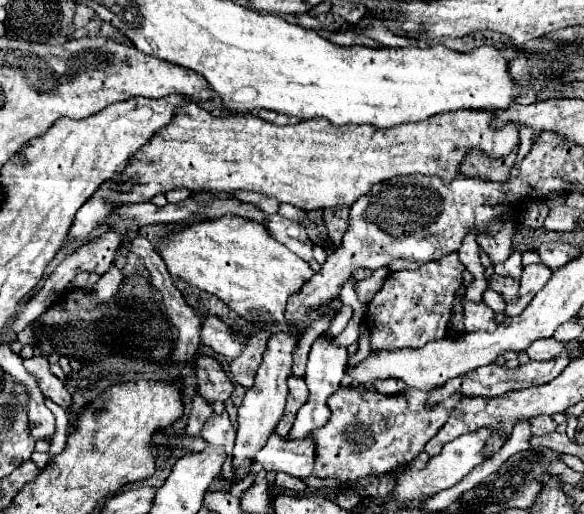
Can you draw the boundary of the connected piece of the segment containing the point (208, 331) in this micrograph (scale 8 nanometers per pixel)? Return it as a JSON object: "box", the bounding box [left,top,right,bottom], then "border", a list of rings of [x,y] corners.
{"box":[201,315,245,359],"border":[[[209,315],[201,329],[201,343],[213,347],[215,353],[225,355],[229,359],[235,359],[243,353],[245,343],[237,339],[237,335],[231,331],[231,327],[217,315]]]}

